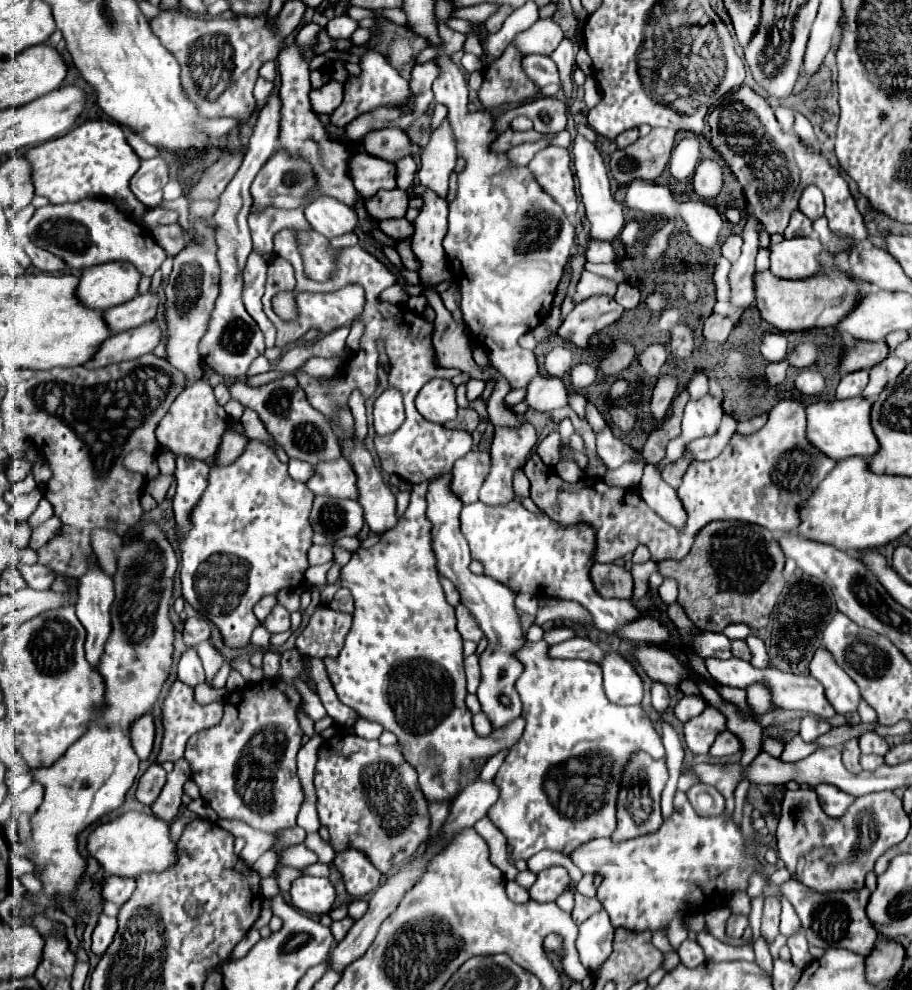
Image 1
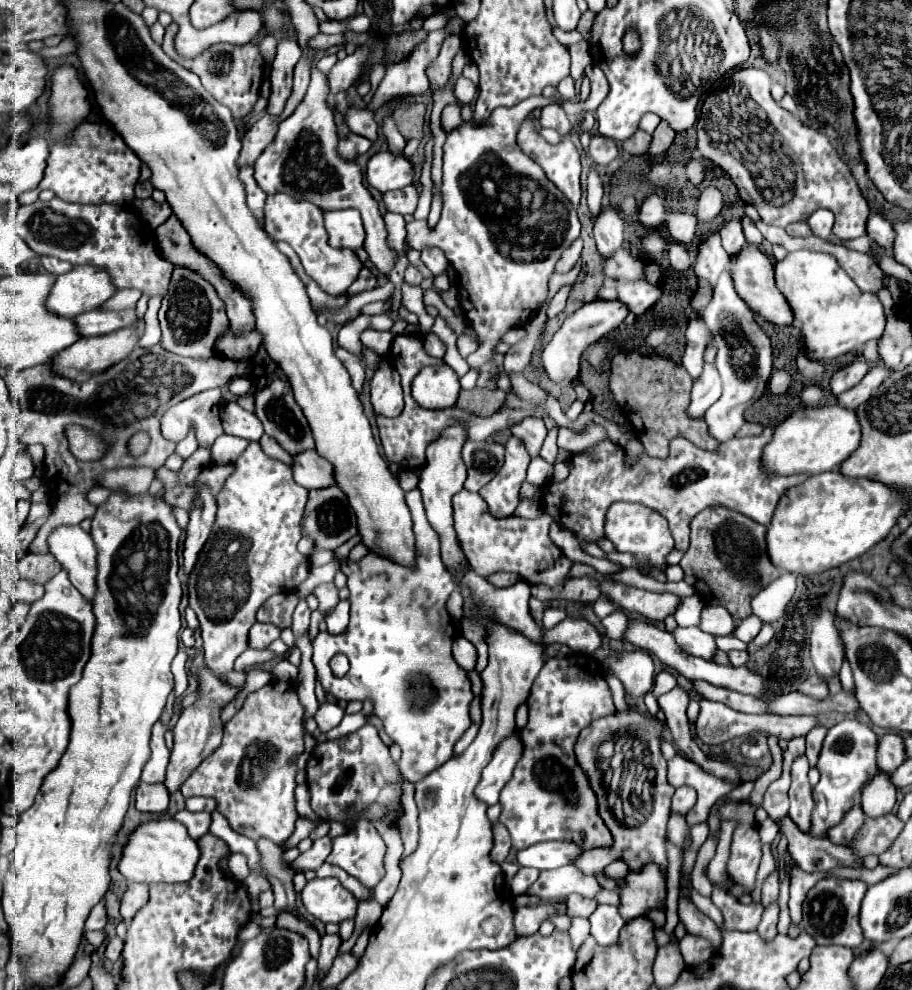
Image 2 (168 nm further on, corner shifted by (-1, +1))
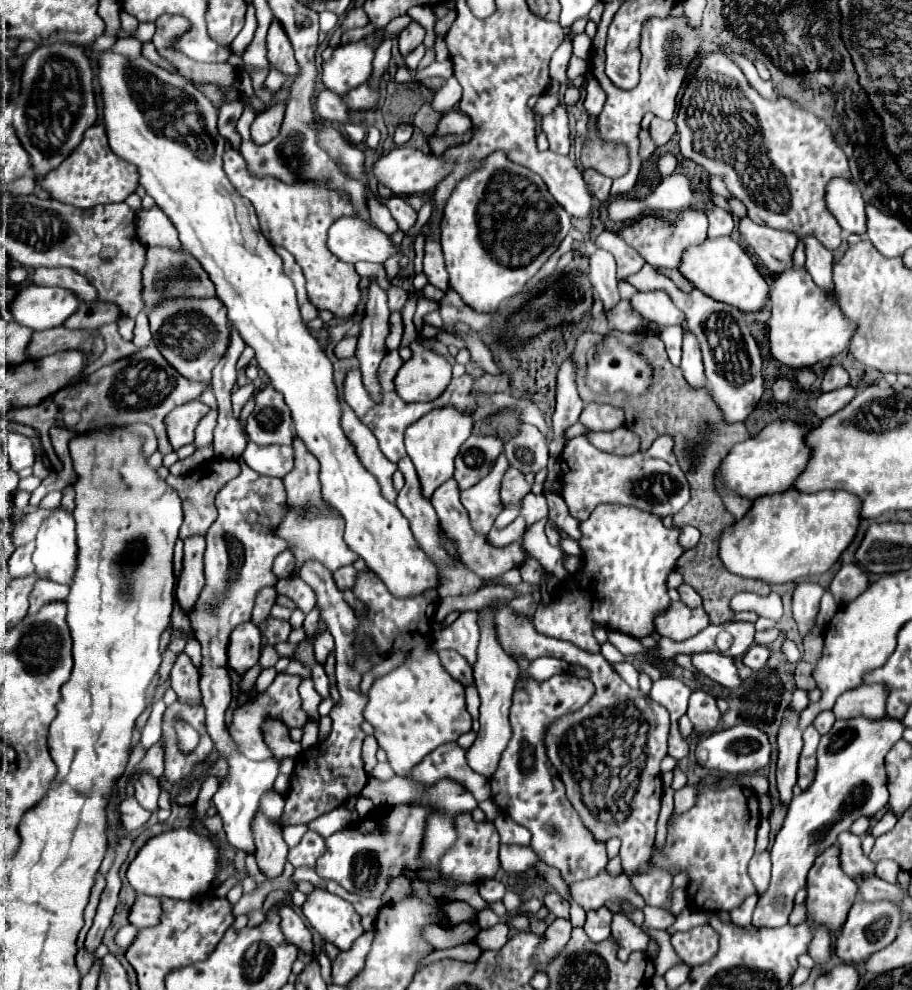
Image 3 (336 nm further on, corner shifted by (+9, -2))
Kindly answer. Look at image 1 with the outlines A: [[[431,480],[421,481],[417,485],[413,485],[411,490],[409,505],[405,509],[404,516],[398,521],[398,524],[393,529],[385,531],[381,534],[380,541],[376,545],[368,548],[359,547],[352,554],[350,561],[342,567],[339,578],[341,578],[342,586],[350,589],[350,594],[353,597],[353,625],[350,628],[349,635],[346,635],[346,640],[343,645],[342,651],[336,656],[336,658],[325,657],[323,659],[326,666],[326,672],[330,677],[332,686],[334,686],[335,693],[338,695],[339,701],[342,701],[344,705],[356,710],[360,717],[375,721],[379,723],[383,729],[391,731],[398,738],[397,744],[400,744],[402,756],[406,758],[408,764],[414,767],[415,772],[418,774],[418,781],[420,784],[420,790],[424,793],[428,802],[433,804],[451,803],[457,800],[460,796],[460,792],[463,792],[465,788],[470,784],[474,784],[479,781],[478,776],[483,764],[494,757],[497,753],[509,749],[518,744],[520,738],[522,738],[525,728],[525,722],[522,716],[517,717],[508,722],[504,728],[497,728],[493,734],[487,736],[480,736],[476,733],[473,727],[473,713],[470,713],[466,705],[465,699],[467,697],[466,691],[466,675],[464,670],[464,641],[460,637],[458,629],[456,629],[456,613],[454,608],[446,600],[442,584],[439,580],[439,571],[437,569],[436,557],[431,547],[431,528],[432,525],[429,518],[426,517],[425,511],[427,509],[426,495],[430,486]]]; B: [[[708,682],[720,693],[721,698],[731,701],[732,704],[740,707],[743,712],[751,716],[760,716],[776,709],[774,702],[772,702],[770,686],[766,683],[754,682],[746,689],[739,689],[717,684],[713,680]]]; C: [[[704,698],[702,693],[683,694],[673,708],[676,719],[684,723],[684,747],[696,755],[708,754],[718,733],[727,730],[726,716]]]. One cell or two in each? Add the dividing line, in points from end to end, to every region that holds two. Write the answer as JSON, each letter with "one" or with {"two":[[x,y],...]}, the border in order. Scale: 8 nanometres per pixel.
{"A":"one","B":{"two":[[745,689],[747,707],[754,714]]},"C":{"two":[[709,704],[698,714],[683,722]]}}

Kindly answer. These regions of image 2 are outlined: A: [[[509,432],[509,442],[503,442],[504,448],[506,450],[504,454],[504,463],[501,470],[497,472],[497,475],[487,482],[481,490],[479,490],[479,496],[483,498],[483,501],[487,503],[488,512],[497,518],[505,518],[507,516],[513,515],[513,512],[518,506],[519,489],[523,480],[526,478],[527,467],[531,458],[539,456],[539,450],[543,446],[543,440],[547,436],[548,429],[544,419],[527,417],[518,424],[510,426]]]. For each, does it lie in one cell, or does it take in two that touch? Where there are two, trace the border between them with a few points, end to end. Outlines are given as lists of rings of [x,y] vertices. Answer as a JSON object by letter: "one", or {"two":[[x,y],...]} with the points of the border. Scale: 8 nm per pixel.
{"A":{"two":[[509,435],[514,436],[523,444],[530,458]]}}

